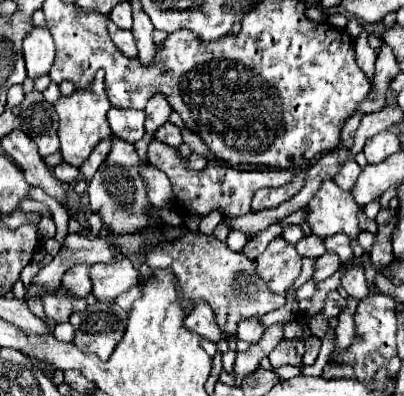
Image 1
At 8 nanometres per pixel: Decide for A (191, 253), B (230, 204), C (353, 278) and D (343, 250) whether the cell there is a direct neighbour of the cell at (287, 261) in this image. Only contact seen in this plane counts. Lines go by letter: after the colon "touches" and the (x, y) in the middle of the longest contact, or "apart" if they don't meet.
A: touches (263, 281)
B: apart
C: apart
D: apart

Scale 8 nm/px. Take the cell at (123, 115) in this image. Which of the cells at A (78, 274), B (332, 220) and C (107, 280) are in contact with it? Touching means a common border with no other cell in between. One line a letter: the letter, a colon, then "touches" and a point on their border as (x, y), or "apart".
A: apart
B: apart
C: apart

